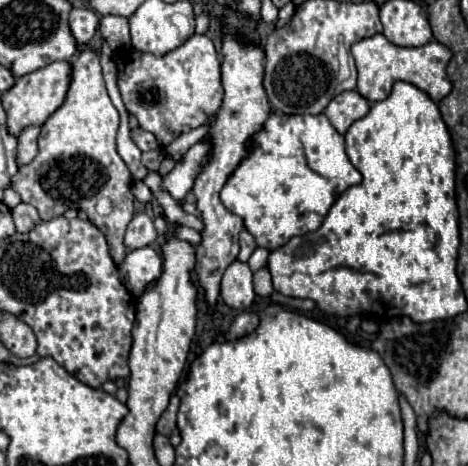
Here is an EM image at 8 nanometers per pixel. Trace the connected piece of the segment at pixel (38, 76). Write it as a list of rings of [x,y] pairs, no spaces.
[[[56,60],[40,70],[34,70],[30,74],[24,74],[18,78],[14,88],[2,94],[2,104],[6,106],[8,112],[8,128],[12,134],[20,134],[26,126],[30,124],[44,124],[58,106],[62,106],[68,86],[70,86],[70,76],[72,76],[72,64],[68,60]]]

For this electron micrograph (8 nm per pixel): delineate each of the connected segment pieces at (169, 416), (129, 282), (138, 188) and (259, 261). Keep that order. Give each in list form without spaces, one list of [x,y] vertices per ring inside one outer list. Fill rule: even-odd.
[[[174,394],[174,396],[170,398],[168,408],[162,412],[162,416],[160,416],[158,424],[156,424],[156,430],[158,430],[160,434],[170,436],[170,432],[176,428],[176,412],[178,412],[178,404],[180,404],[180,400],[178,400],[178,396]]]
[[[150,246],[136,248],[126,252],[126,258],[120,264],[120,280],[134,294],[142,294],[146,282],[152,282],[162,272],[162,258]]]
[[[142,180],[133,182],[131,186],[131,192],[141,203],[148,203],[152,200],[152,193],[150,189],[143,183]]]
[[[256,248],[254,254],[252,254],[250,260],[248,260],[250,268],[252,268],[252,270],[260,270],[260,268],[264,268],[266,262],[268,262],[268,254],[270,254],[270,252],[268,252],[266,248]]]

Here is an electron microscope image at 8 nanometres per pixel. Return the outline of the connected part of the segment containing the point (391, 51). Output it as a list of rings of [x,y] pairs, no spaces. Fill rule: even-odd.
[[[374,34],[354,44],[352,56],[358,68],[358,92],[368,102],[378,102],[386,98],[386,94],[390,94],[390,86],[396,80],[404,80],[418,86],[420,90],[430,94],[430,98],[434,100],[442,100],[452,90],[452,84],[446,76],[446,66],[448,66],[448,60],[452,58],[452,52],[436,40],[418,48],[402,48],[402,46],[392,44],[384,34]]]

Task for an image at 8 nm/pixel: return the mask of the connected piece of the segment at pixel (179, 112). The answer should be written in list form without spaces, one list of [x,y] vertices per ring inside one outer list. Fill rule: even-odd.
[[[194,34],[182,46],[178,46],[176,50],[172,50],[164,56],[154,56],[150,52],[132,50],[128,54],[126,62],[118,70],[118,88],[120,88],[122,100],[126,104],[126,110],[136,116],[142,130],[152,132],[156,136],[160,146],[168,146],[180,134],[186,134],[186,132],[198,128],[200,124],[204,124],[208,120],[208,116],[212,116],[220,110],[220,104],[224,98],[224,88],[222,88],[222,80],[220,80],[220,58],[214,48],[214,42],[204,34]]]

